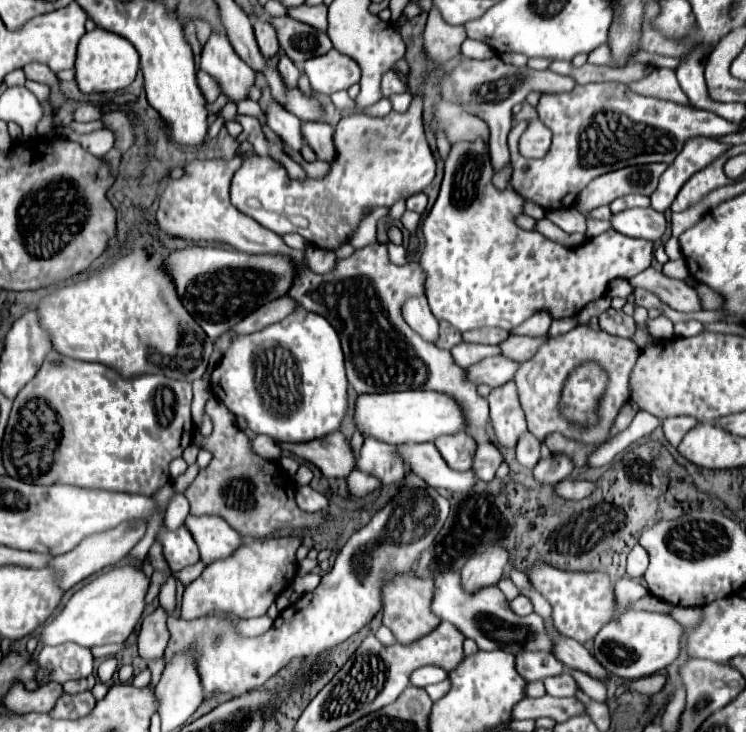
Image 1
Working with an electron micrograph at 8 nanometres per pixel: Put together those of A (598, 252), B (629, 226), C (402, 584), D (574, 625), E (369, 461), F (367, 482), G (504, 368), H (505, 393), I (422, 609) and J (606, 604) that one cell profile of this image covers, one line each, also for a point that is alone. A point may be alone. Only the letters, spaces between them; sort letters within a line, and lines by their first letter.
A
B
C I
D J
E
F
G
H

